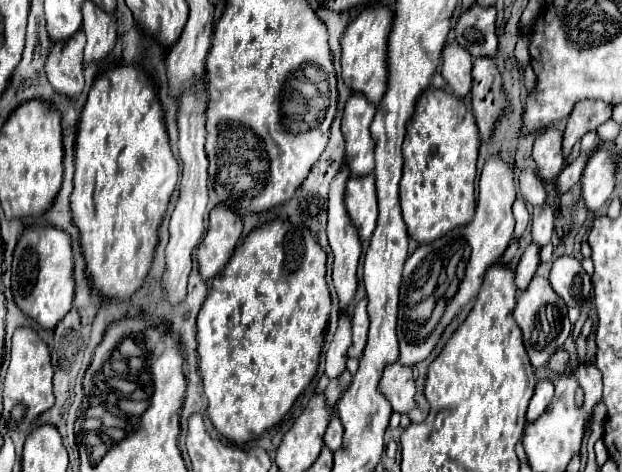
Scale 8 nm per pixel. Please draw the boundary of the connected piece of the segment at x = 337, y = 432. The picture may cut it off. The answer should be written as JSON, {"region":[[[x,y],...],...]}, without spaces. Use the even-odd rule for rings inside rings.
{"region":[[[335,415],[333,421],[329,423],[329,429],[327,429],[327,435],[325,435],[325,445],[327,445],[331,451],[337,451],[337,449],[341,447],[341,437],[343,437],[343,427],[341,427],[339,417]]]}

